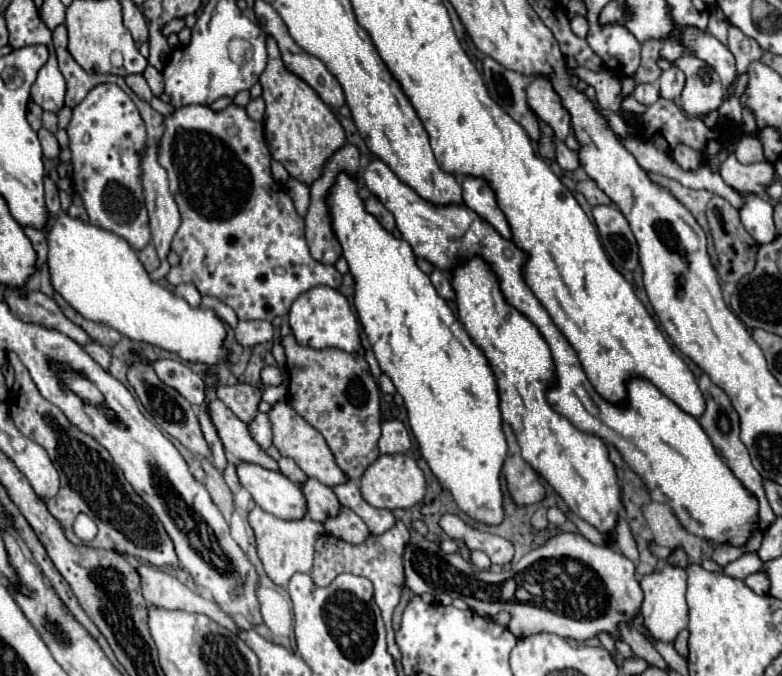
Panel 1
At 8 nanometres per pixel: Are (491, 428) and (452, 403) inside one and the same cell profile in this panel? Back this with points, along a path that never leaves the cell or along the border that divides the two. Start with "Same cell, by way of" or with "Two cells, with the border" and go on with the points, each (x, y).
Same cell, by way of (470, 416)

